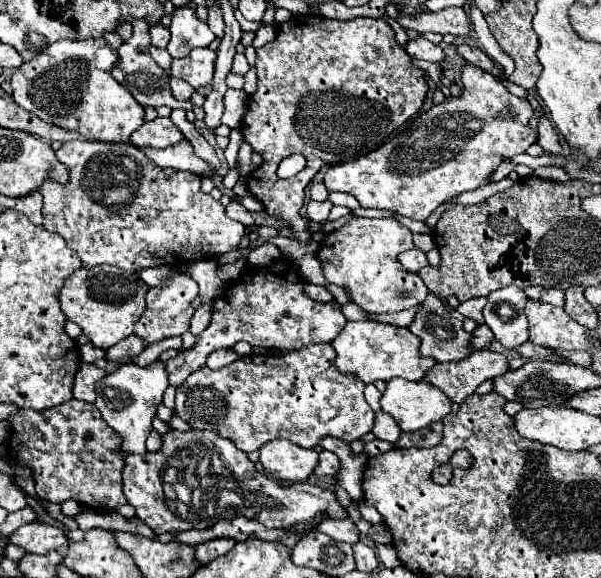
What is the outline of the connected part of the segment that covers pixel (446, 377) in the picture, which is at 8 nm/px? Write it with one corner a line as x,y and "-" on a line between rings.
479,350
469,358
455,364
437,364
433,366
425,380
443,390
453,402
461,404
467,396
471,396
477,386
487,380
501,376
509,370
509,362
503,354
491,350

